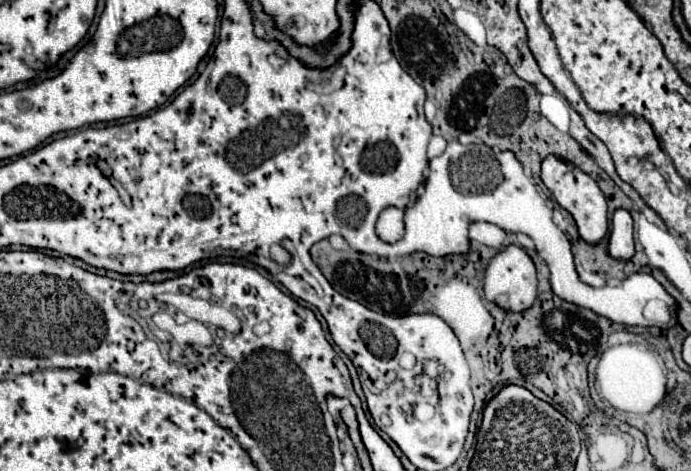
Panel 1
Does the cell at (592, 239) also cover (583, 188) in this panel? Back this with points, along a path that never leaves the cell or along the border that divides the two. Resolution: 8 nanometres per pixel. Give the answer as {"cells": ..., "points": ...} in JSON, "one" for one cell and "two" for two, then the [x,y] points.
{"cells":"one","points":[[599,205]]}

